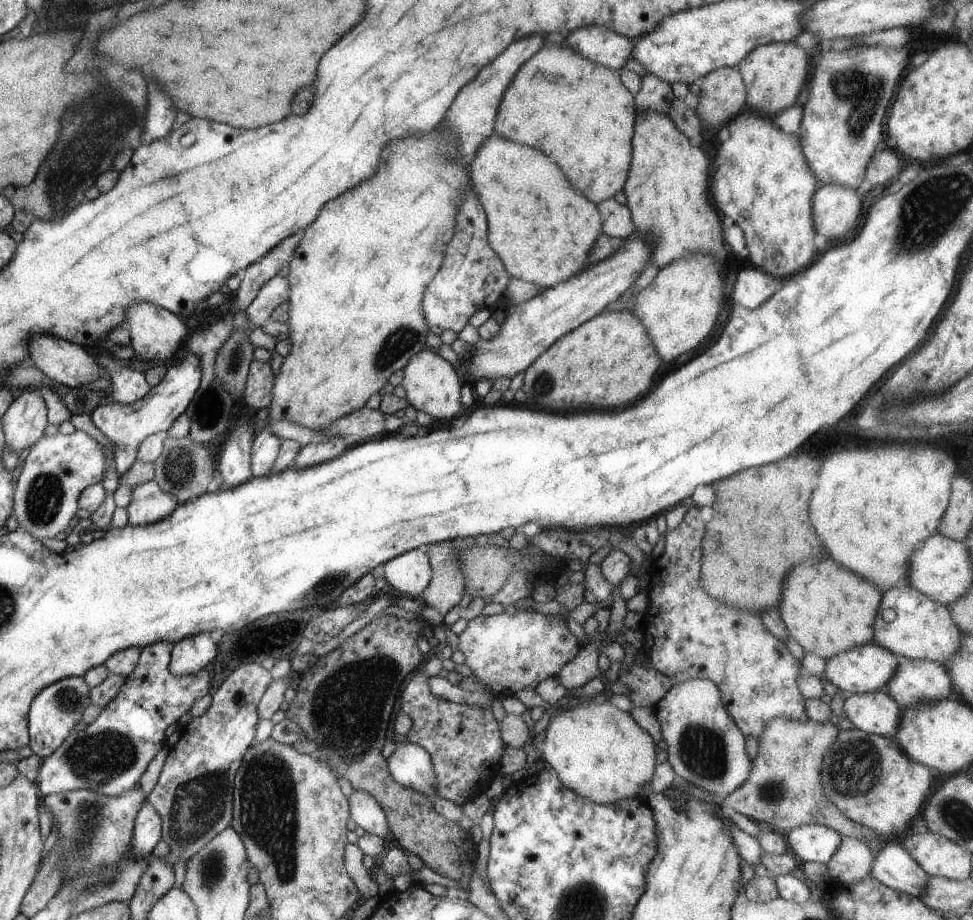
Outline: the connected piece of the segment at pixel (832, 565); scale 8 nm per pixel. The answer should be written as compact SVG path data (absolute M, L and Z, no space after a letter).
M820 558L818 562L802 562L790 570L782 586L782 602L778 604L781 619L789 632L789 636L802 646L804 652L814 652L828 660L841 652L870 644L873 641L874 621L879 611L882 592L865 578L850 572L832 558Z

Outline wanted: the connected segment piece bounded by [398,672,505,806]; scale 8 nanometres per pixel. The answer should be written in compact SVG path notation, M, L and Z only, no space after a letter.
M425 672L415 675L407 686L401 689L398 707L413 720L407 734L408 742L421 746L430 755L440 784L435 788L436 796L454 801L463 806L476 795L485 793L490 783L501 774L501 756L505 749L499 720L492 709L479 708L438 700L432 695Z

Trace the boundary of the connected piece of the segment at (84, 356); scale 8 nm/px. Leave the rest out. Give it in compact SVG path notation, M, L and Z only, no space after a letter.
M52 335L36 336L29 340L29 358L49 379L74 389L96 382L103 377L103 366L94 354L89 354L80 345Z

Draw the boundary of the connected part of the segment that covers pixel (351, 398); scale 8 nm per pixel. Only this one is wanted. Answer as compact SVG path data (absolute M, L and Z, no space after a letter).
M438 125L425 135L412 135L399 141L388 141L385 149L382 149L384 157L381 158L382 162L379 164L377 173L326 202L314 222L311 222L302 232L294 256L289 262L290 274L286 277L290 285L288 302L291 315L288 322L291 331L288 335L291 338L291 351L284 356L280 372L273 380L273 395L268 417L270 420L278 421L287 418L310 430L321 432L342 415L364 407L368 398L380 391L393 372L403 369L413 356L428 348L427 338L431 326L423 313L423 294L442 266L447 246L455 233L459 205L463 203L467 191L471 188L469 168L467 169L455 159L455 144L448 142L442 125Z

